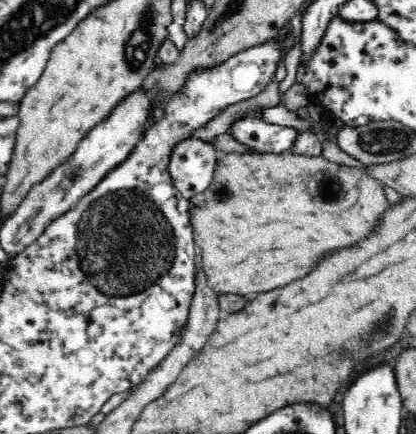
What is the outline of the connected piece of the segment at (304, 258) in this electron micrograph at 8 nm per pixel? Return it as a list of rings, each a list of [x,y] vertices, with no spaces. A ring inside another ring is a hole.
[[[228,152],[220,154],[214,169],[213,183],[189,199],[189,223],[192,226],[193,243],[199,249],[202,274],[207,280],[209,289],[218,295],[233,293],[247,295],[269,291],[281,285],[289,285],[291,281],[303,277],[313,263],[327,251],[337,247],[349,247],[361,237],[372,232],[381,212],[391,205],[385,197],[384,187],[365,175],[360,168],[352,169],[355,180],[359,179],[359,199],[355,199],[353,207],[343,213],[321,213],[307,195],[305,179],[309,177],[301,167],[305,165],[305,156],[291,152],[259,153]],[[283,183],[291,183],[291,187],[283,187]]]

